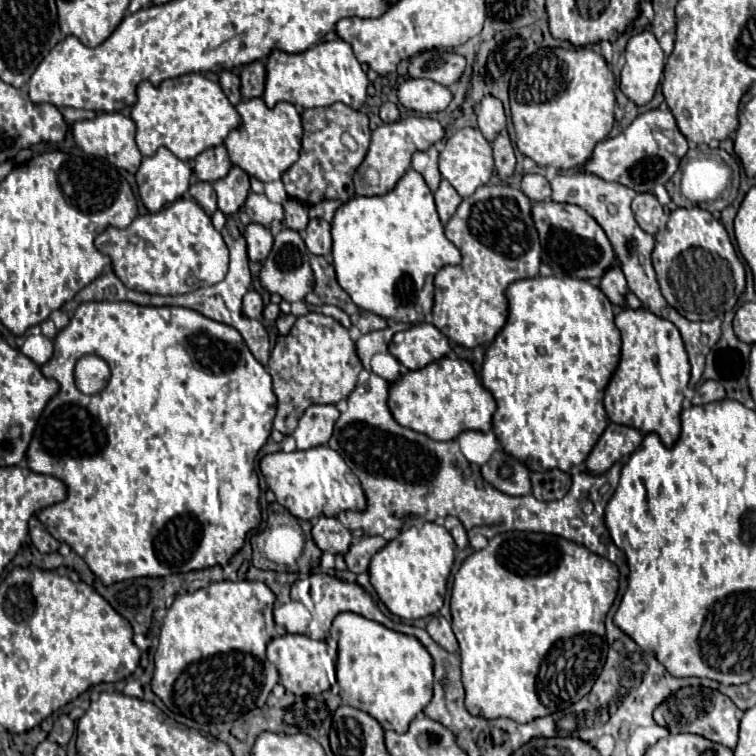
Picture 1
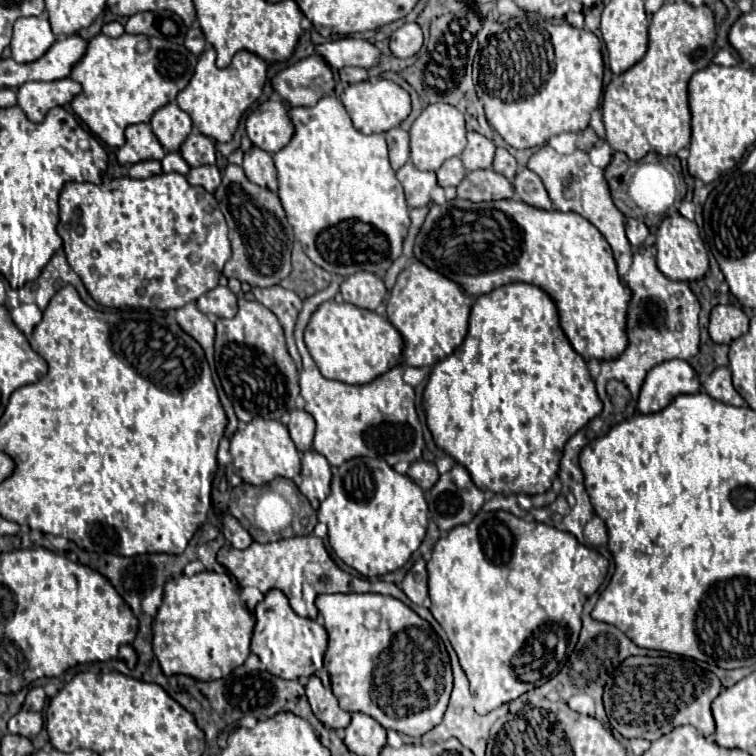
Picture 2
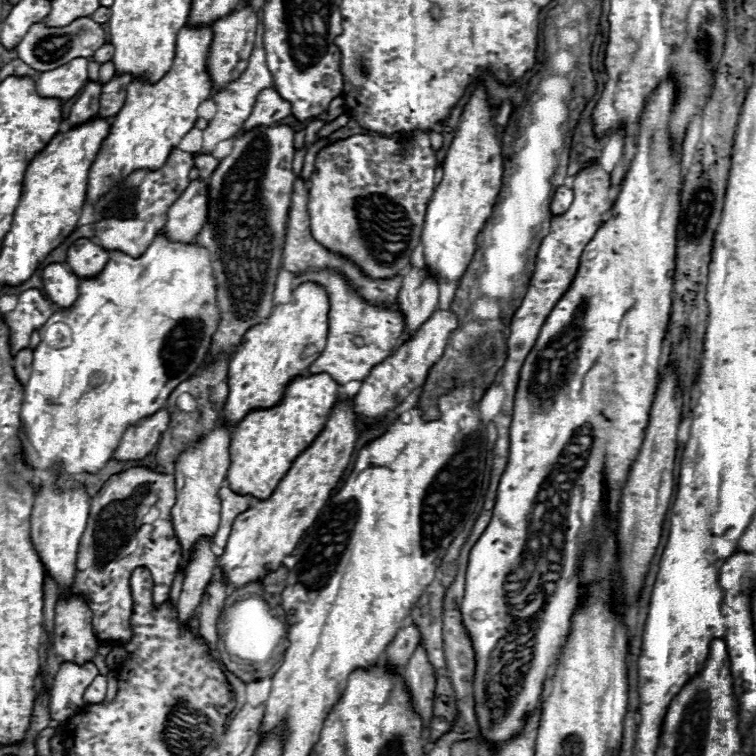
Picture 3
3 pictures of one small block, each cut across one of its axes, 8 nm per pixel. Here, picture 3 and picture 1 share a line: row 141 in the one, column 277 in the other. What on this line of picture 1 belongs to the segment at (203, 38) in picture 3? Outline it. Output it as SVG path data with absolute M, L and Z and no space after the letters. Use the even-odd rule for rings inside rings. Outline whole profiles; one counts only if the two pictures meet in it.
M262 98L244 100L236 106L238 114L242 116L242 126L232 130L224 140L228 150L230 162L250 176L258 178L260 182L274 182L282 180L284 170L296 162L300 156L300 142L302 142L302 122L300 112L290 102L278 102L272 110L264 106Z

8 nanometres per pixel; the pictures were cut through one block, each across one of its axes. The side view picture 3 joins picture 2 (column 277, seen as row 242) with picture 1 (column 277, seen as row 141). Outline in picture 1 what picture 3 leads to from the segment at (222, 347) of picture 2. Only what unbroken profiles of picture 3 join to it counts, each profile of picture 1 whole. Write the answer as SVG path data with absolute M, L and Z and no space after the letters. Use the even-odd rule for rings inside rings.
M310 312L306 316L298 316L296 324L286 336L280 336L272 354L270 354L270 364L268 372L274 378L274 394L278 398L278 414L274 418L274 428L280 430L282 434L290 436L302 418L304 410L312 404L336 404L356 388L358 374L360 374L360 358L356 358L356 342L350 338L350 332L340 326L334 318L328 318L318 312Z

